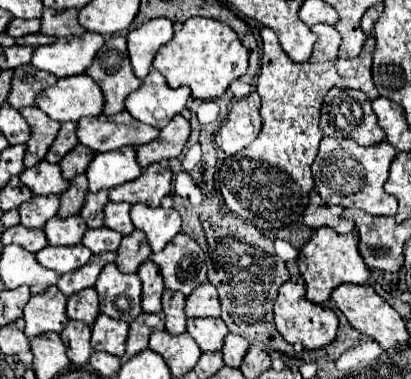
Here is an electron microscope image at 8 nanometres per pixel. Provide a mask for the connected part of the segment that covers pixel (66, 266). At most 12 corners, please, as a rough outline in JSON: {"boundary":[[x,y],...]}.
{"boundary":[[84,245],[36,253],[42,267],[60,275],[78,271],[92,257]]}

